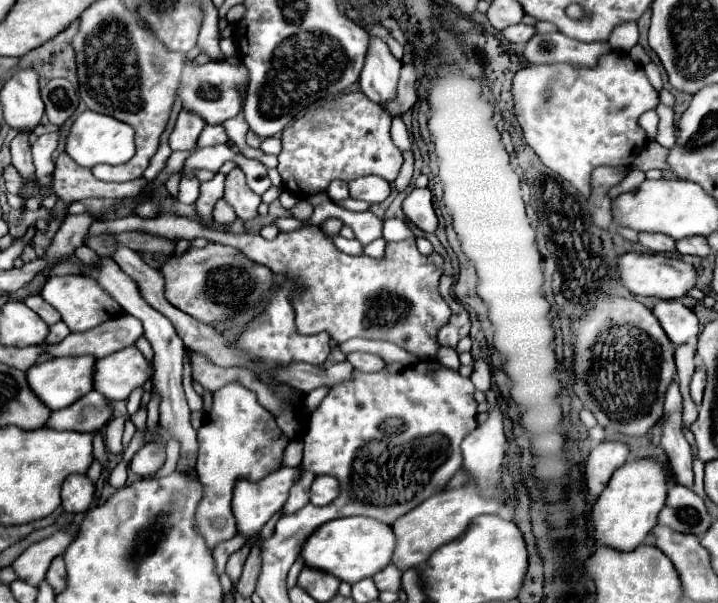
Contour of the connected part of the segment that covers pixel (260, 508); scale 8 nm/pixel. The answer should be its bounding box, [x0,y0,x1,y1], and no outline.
[233,467,299,541]

